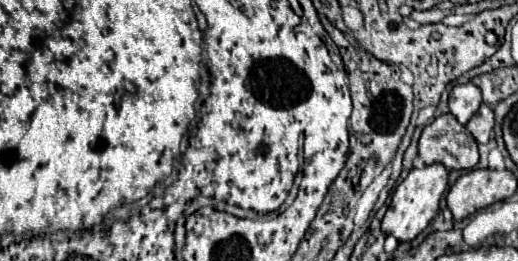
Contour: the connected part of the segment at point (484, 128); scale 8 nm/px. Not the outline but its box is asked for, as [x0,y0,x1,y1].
[466,105,494,143]

